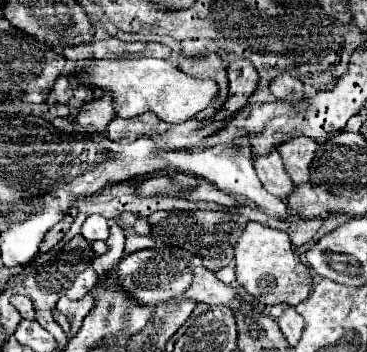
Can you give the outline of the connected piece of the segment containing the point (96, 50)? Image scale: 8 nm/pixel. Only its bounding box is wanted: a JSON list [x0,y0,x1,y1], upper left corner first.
[58,39,170,59]

